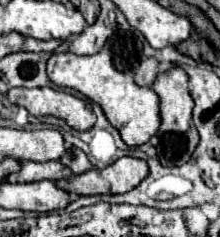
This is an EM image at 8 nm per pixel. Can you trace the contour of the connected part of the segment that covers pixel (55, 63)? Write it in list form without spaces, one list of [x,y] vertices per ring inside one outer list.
[[[116,33],[106,45],[90,57],[78,57],[74,53],[52,53],[46,63],[48,79],[58,87],[70,87],[98,103],[106,119],[120,131],[126,145],[136,147],[148,143],[150,137],[160,127],[158,95],[150,87],[140,87],[134,83],[134,69],[140,61],[140,41],[134,33]]]

